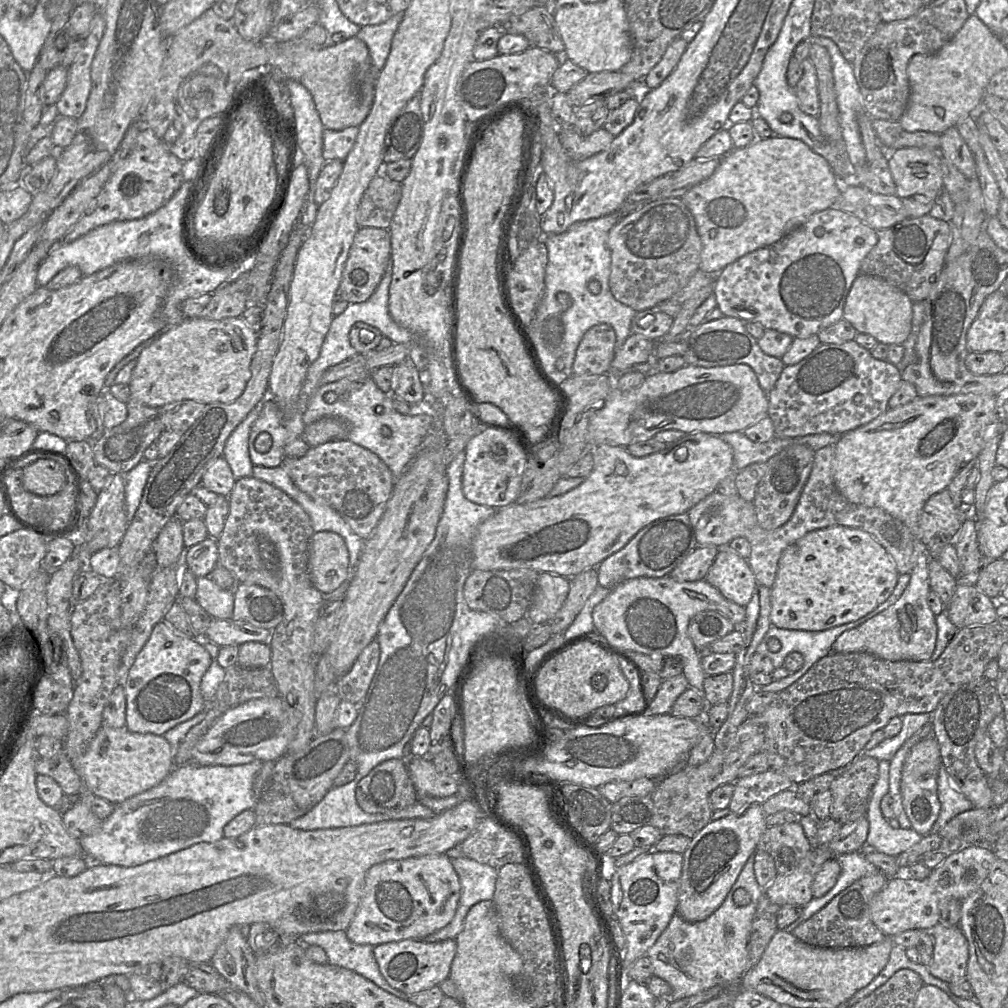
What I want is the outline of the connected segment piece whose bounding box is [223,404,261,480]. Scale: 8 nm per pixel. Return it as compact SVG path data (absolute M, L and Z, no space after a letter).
M261 404L249 412L225 443L223 457L228 462L236 480L253 476L254 465L250 459L249 436L260 411Z

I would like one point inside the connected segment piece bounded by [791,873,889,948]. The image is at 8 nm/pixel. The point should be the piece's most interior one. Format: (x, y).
(846, 921)

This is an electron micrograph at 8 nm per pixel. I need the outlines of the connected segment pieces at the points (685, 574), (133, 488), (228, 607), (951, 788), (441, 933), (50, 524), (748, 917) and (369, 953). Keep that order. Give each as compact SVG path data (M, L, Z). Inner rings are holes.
M698 545L669 576L678 582L691 582L705 579L720 548Z
M142 460L124 475L125 505L128 525L131 523L142 499L146 482L155 465L154 461Z
M210 577L196 578L196 602L213 619L232 620L234 590L221 589Z
M942 763L937 778L937 795L941 808L931 830L933 834L937 834L956 815L974 808L972 802L953 785Z
M466 856L451 859L451 862L461 884L460 900L451 922L424 938L429 942L456 939L464 928L470 908L480 901L492 900L494 896L498 876L497 869Z
M42 453L40 456L54 459L63 464L67 477L64 488L58 493L49 496L39 496L25 490L22 484L23 470L21 468L15 468L15 464L21 460L15 460L12 464L8 465L4 471L4 483L6 490L12 502L13 508L23 520L46 529L61 529L68 525L71 520L76 505L77 486L73 482L71 472L59 457L48 453Z
M751 855L723 903L708 918L690 923L677 912L672 916L668 926L646 954L653 966L654 976L665 980L672 988L670 995L663 995L665 999L672 1003L716 985L724 990L736 988L744 973L751 968L747 944L763 892L754 875L754 855ZM739 888L750 894L750 904L738 906L734 903L733 894Z
M346 930L307 933L297 939L301 944L322 947L329 963L362 975L396 997L409 999L408 995L391 987L381 974L373 952L374 946L353 943L347 937Z

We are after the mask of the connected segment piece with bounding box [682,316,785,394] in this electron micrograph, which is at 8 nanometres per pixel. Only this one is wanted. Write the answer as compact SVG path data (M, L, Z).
M726 317L702 323L691 333L688 348L683 354L686 365L705 368L728 366L735 364L748 365L756 374L760 387L769 394L775 387L785 365L781 358L765 354L757 340L745 328L745 322Z

